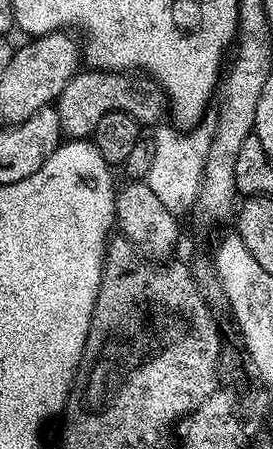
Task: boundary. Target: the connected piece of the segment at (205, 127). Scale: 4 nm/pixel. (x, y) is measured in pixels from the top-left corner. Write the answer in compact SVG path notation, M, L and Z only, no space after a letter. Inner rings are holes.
M208 114L185 134L179 134L177 129L170 124L168 126L162 124L153 129L158 139L154 142L148 174L145 175L144 179L149 189L152 190L152 194L156 195L156 198L175 214L182 213L181 211L188 207L192 208L197 201L203 164L207 158L211 138L215 134L215 122L216 118Z

